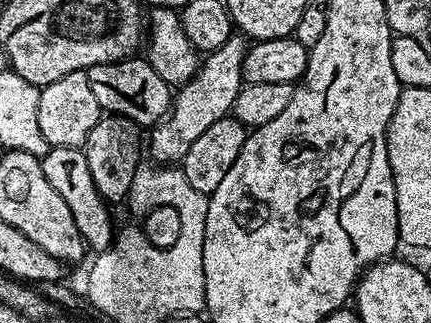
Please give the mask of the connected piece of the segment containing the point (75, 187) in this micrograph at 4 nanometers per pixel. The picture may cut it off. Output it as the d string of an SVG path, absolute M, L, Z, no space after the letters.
M54 146L41 158L43 176L63 196L67 208L71 208L71 216L75 216L75 228L79 228L81 239L90 251L108 250L113 245L115 225L109 215L110 203L95 188L95 180L91 180L91 170L87 168L87 156L84 149L76 146Z

